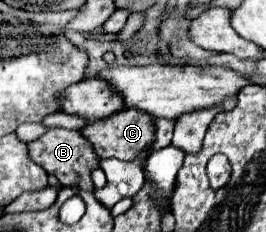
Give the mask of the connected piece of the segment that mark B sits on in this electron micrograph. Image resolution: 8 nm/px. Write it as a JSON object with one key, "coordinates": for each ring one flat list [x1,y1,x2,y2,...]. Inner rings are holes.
{"coordinates":[[51,127,43,137,29,143,29,155,39,163,49,175,55,175,63,187,77,187,83,191,93,191,91,169,99,167,99,157,93,151,93,145,81,135,81,131,69,131,63,127]]}

